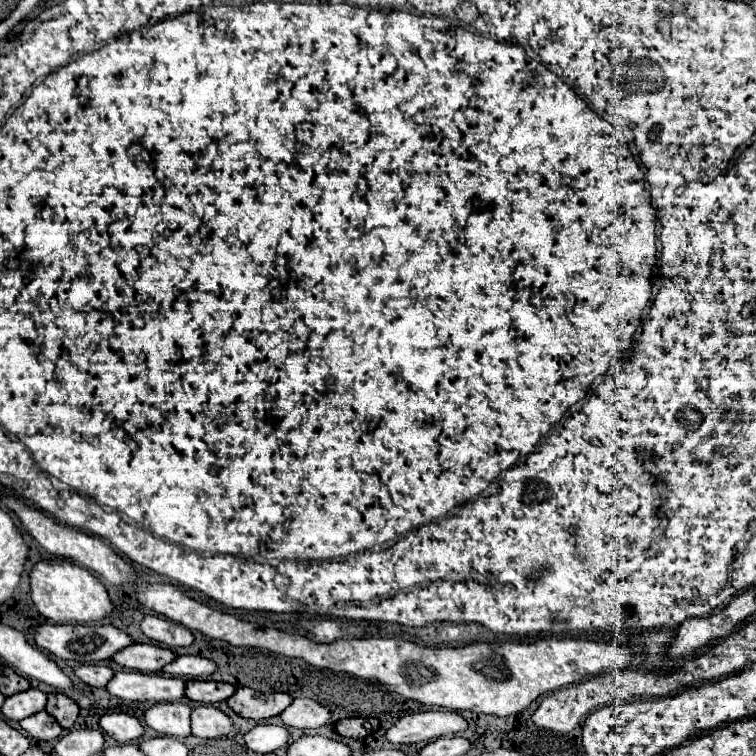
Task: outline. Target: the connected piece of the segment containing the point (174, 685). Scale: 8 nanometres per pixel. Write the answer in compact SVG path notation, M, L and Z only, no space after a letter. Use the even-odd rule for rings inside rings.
M116 672L106 690L122 700L150 700L150 702L176 702L186 696L186 680L164 674L142 672Z

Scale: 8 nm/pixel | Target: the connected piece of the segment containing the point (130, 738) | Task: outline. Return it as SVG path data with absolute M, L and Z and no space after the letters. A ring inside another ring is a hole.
M104 714L100 718L100 728L112 736L116 742L134 742L134 740L140 740L144 736L144 726L140 724L138 718L134 716L128 716L128 714Z

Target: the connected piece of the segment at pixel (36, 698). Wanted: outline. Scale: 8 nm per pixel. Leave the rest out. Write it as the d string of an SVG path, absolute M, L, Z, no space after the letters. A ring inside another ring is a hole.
M30 688L22 694L8 696L2 706L2 714L8 720L22 720L22 718L28 718L36 712L42 712L44 706L46 706L46 694L36 688Z

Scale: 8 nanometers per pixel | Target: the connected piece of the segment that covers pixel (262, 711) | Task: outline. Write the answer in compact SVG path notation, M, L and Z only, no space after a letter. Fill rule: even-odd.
M236 688L234 696L228 698L228 704L236 714L244 718L262 720L262 718L272 718L282 714L284 708L292 704L292 700L294 698L284 692L262 694L252 688Z

